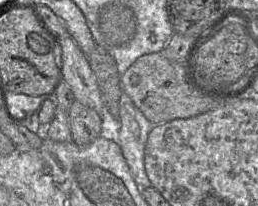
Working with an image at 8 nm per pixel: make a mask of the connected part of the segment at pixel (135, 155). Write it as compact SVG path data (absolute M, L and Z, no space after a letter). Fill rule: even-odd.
M122 92L119 99L118 145L128 165L133 180L140 188L151 186L145 171L144 155L148 135L154 126Z

